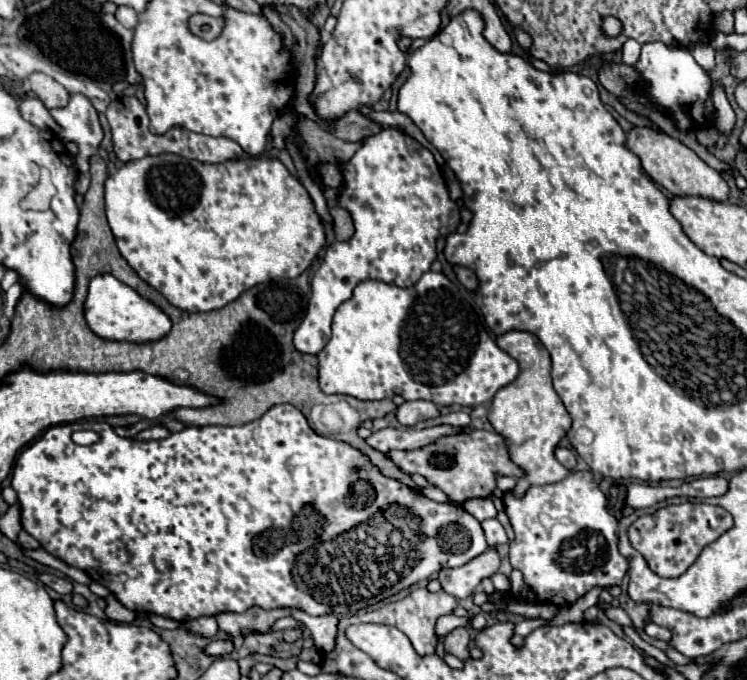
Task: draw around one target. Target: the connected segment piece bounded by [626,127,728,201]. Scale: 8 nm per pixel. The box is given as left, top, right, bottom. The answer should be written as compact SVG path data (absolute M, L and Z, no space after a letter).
M632 127L626 137L626 147L634 155L638 155L644 171L658 185L668 189L672 195L698 195L698 197L708 197L708 199L718 199L718 201L728 199L728 185L722 179L722 175L716 169L708 167L690 147L666 135L658 127Z

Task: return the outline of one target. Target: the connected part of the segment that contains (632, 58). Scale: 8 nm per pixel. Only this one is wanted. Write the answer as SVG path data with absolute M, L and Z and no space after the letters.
M628 39L622 47L622 61L626 65L634 65L638 57L640 57L640 45L634 39Z

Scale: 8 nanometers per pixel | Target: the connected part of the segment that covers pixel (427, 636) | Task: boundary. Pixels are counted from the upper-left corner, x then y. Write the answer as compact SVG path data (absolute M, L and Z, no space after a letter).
M418 587L414 589L408 597L384 605L382 609L370 611L366 615L356 615L360 621L364 623L382 623L382 625L392 625L396 629L400 629L402 633L408 635L408 639L412 641L414 649L418 655L434 655L436 653L436 619L440 615L452 613L458 607L458 599L448 595L446 591L438 591L438 593L430 593L426 587Z

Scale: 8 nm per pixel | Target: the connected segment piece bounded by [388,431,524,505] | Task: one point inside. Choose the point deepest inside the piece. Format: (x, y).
(464, 466)

